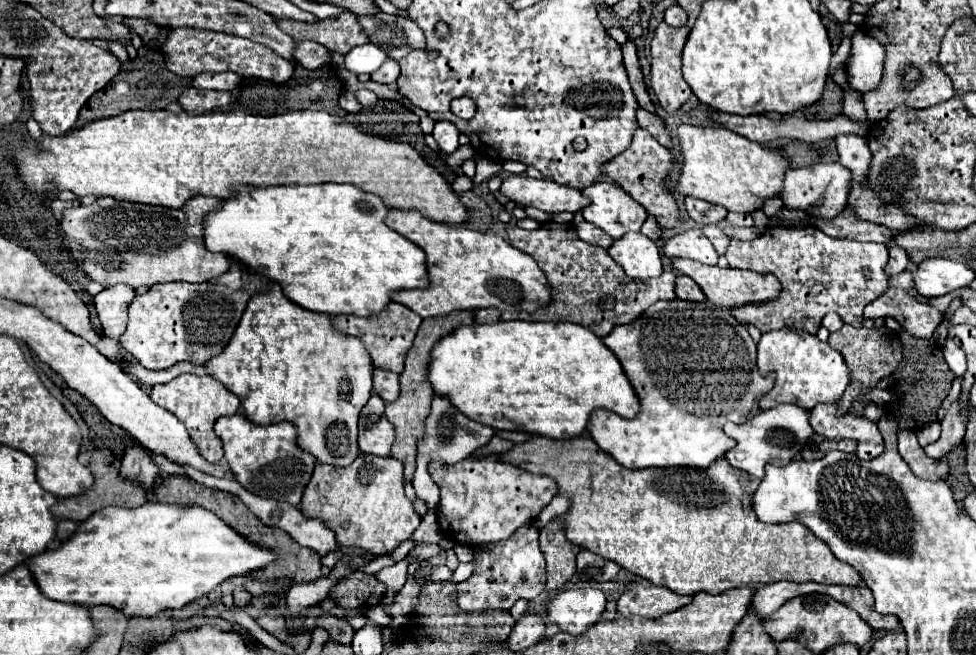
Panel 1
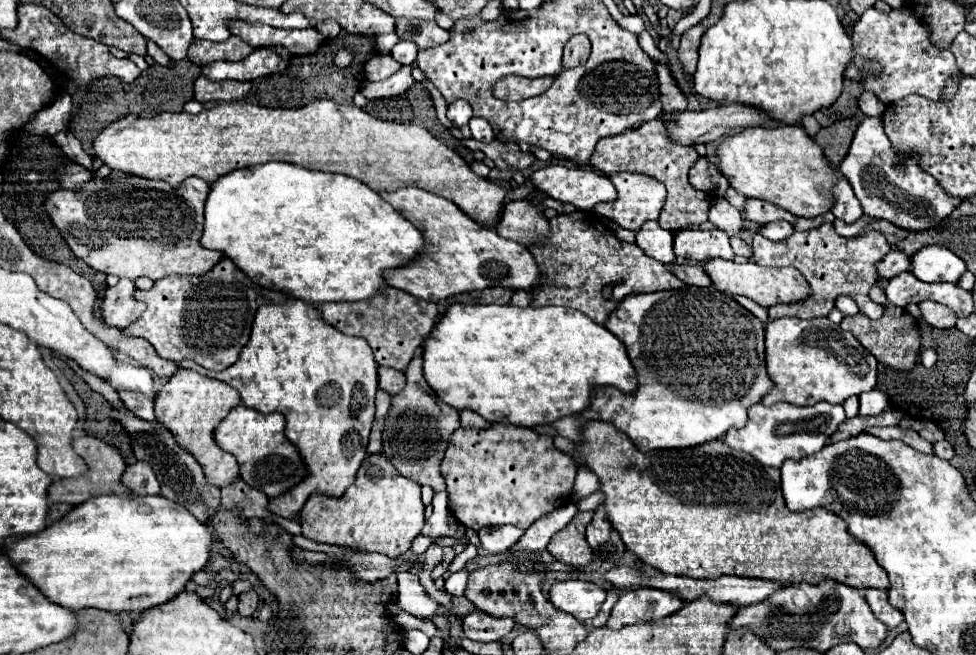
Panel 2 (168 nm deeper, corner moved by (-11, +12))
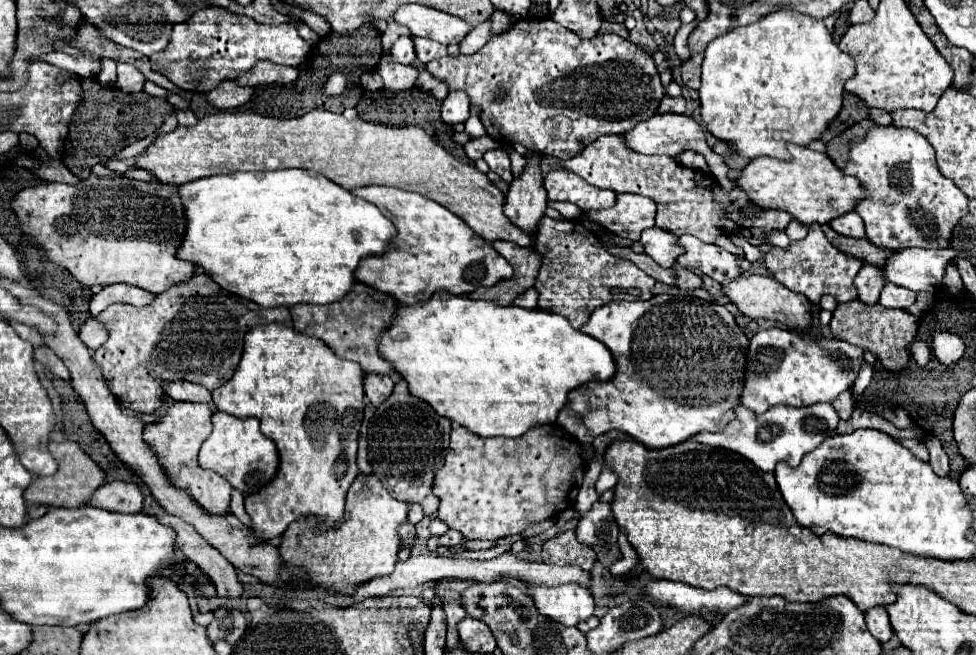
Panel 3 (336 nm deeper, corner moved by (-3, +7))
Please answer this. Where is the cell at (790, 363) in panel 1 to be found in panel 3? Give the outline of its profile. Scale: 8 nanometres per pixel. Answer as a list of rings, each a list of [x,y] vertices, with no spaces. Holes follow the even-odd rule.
[[[780,327],[758,331],[748,343],[740,403],[754,413],[764,413],[774,405],[806,407],[822,401],[830,403],[854,385],[862,361],[862,347],[828,339],[820,331],[792,333]]]

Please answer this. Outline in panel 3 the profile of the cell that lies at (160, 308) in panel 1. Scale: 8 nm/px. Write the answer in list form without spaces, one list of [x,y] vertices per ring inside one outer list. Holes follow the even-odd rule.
[[[196,273],[188,281],[160,293],[150,305],[142,309],[120,303],[110,305],[98,315],[98,321],[104,323],[108,331],[108,341],[94,351],[92,359],[100,367],[108,389],[122,407],[138,413],[154,413],[160,409],[162,397],[166,397],[164,381],[190,381],[204,385],[208,391],[222,387],[234,375],[240,363],[244,335],[256,325],[290,323],[290,313],[286,307],[264,309],[218,287],[218,283],[214,283],[208,275]]]

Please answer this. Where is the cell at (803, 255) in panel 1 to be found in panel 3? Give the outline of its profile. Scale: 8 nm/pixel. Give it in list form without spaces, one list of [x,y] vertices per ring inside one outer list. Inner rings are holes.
[[[816,223],[810,225],[810,231],[802,241],[792,241],[790,249],[772,247],[764,255],[764,263],[766,263],[768,271],[774,275],[774,279],[778,279],[782,285],[786,285],[792,291],[806,295],[814,305],[818,305],[820,297],[826,293],[834,295],[838,299],[838,303],[858,299],[856,287],[854,287],[854,277],[864,263],[860,263],[860,259],[848,259],[848,255],[840,255],[840,251],[836,251],[836,247],[830,245],[826,235],[822,233],[820,225],[816,225]]]

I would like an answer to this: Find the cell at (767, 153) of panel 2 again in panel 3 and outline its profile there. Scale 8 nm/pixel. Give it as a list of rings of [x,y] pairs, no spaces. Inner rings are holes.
[[[788,143],[786,147],[792,153],[790,161],[758,157],[740,171],[740,179],[736,181],[736,185],[744,189],[756,205],[786,211],[804,225],[824,225],[844,213],[854,211],[854,207],[864,199],[866,189],[862,187],[862,183],[856,177],[844,175],[828,155],[792,143]]]

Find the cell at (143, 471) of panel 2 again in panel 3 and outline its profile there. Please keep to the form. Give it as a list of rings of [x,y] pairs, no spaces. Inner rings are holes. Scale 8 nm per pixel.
[[[112,481],[100,485],[100,489],[94,491],[94,495],[90,497],[88,505],[114,513],[136,513],[142,511],[144,495],[134,483]]]

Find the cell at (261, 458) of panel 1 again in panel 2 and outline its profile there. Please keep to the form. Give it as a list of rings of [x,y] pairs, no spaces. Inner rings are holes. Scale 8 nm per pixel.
[[[240,404],[232,408],[228,416],[214,430],[214,438],[220,444],[220,448],[236,456],[242,480],[252,488],[260,488],[268,498],[286,494],[296,484],[300,484],[308,474],[304,458],[300,456],[298,448],[286,438],[284,428],[286,428],[286,418],[282,414],[278,412],[262,414],[254,408]]]

